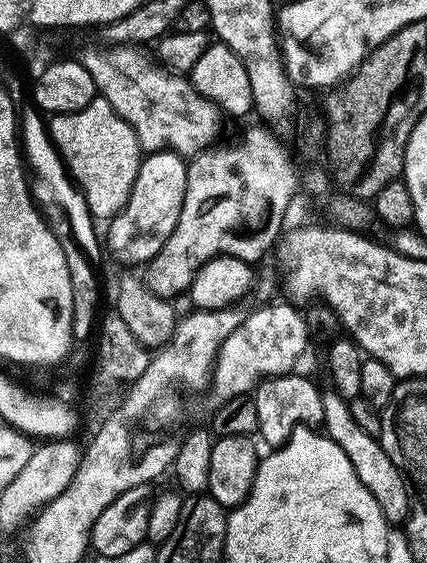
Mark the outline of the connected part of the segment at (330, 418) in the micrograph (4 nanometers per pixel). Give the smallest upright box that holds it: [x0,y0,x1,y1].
[321,390,411,526]

